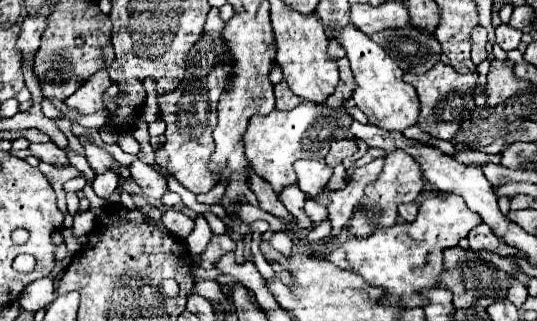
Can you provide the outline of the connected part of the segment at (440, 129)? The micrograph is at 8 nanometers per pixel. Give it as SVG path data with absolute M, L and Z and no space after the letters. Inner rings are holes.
M439 61L435 67L431 67L429 71L421 73L421 75L405 73L405 83L413 85L417 89L417 95L421 101L421 113L419 113L419 121L417 121L419 127L437 139L451 141L455 137L455 133L459 131L459 125L463 125L463 119L467 119L471 115L471 111L475 109L477 79L479 79L477 71L461 75L443 61Z

